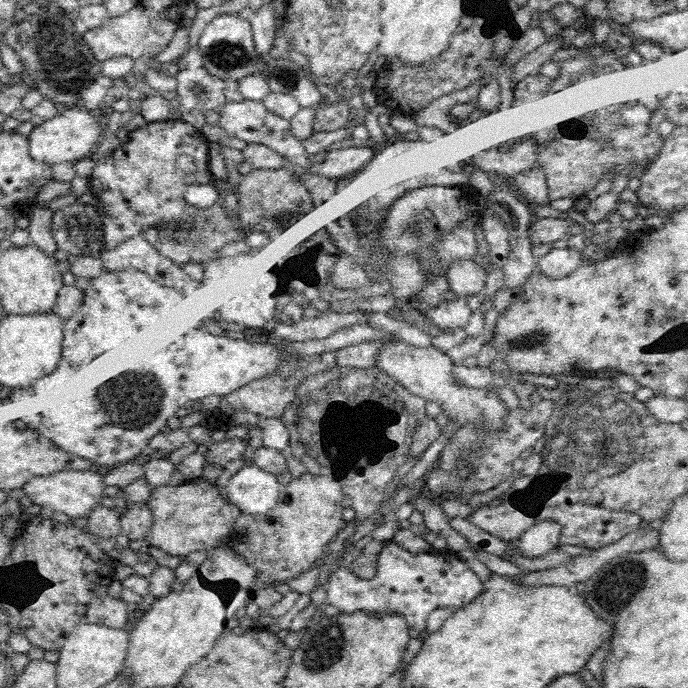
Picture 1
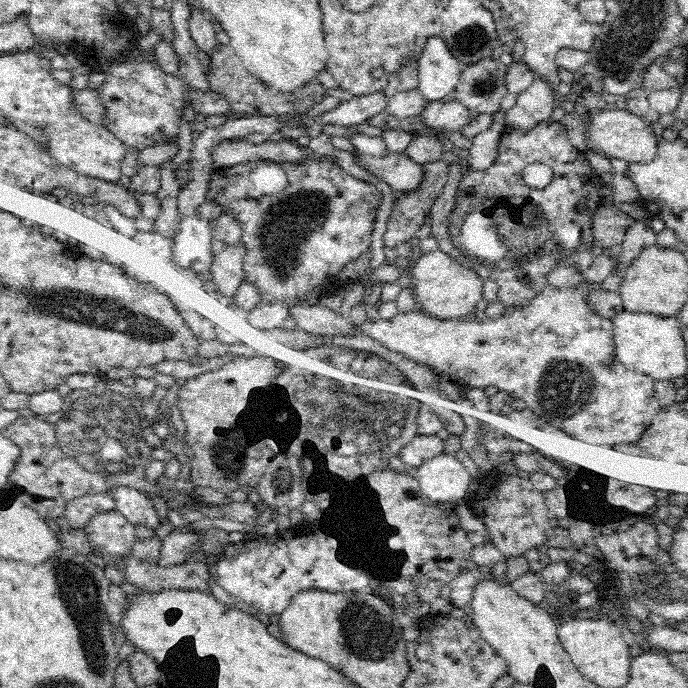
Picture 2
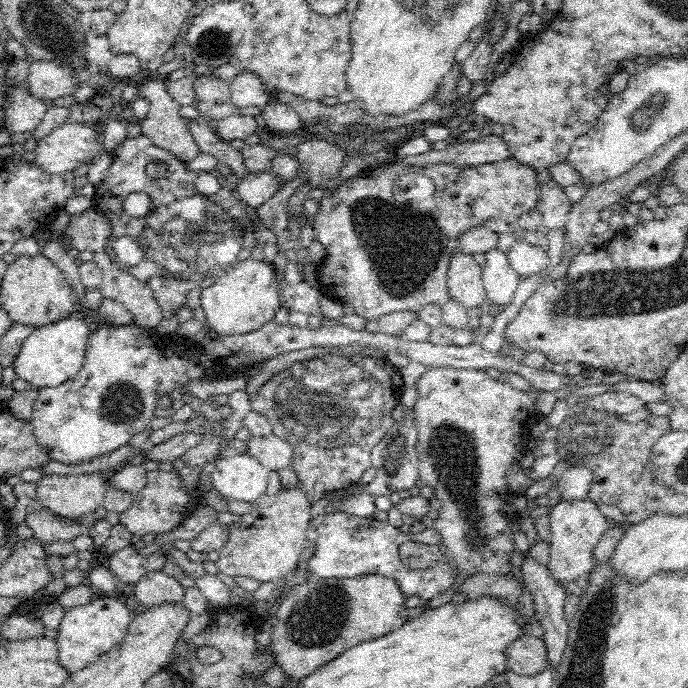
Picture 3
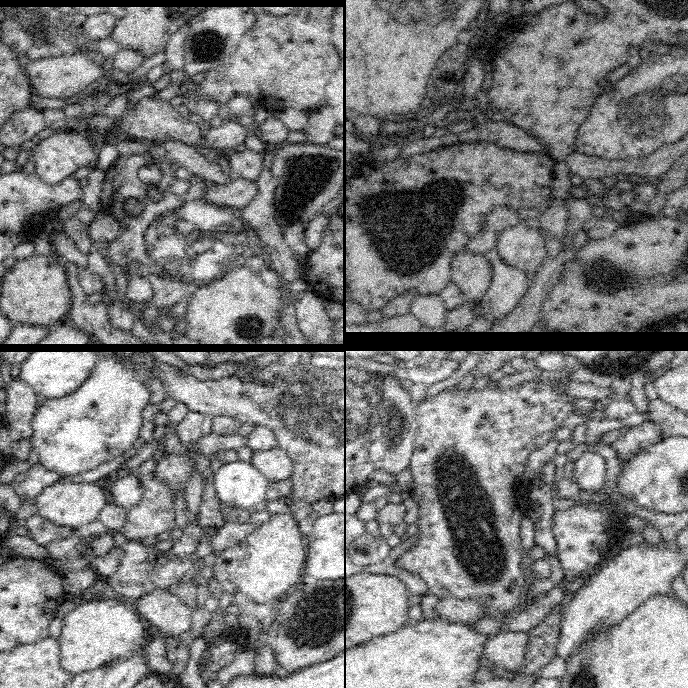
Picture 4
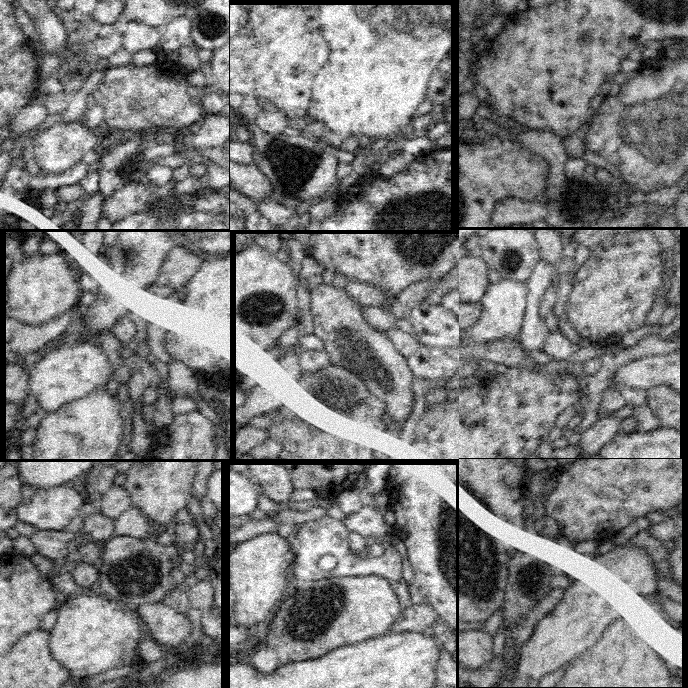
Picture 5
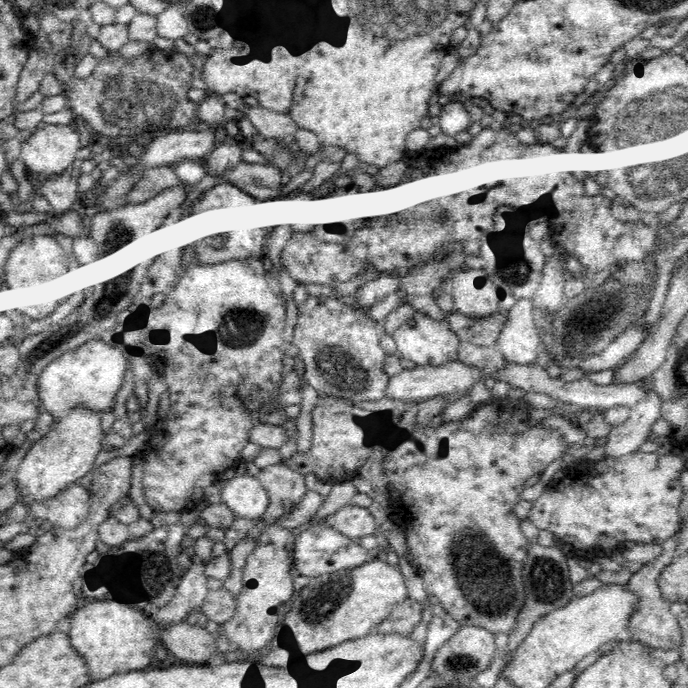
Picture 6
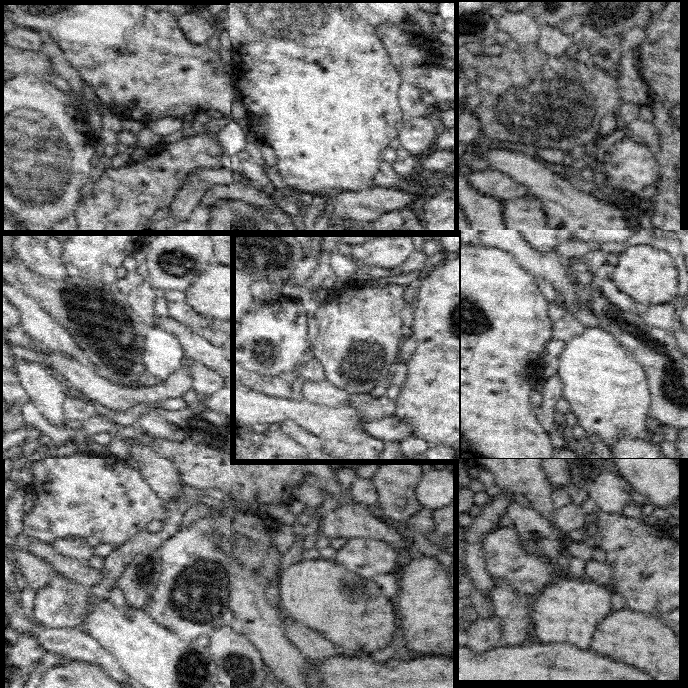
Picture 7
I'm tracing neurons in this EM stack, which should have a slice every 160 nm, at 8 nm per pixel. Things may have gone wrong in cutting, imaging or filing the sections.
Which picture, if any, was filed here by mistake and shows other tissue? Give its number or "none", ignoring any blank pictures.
none

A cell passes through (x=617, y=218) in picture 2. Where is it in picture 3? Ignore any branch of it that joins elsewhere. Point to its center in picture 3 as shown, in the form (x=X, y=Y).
(x=91, y=231)

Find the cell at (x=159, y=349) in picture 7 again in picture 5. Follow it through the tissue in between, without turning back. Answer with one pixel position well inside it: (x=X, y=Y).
(x=503, y=309)

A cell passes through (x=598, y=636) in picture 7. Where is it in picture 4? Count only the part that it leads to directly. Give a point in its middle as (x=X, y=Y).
(x=18, y=682)

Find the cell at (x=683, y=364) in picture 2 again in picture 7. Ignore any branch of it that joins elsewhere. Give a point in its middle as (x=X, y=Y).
(x=607, y=391)

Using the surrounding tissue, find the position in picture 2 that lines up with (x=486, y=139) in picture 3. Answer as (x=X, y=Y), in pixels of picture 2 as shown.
(x=204, y=132)

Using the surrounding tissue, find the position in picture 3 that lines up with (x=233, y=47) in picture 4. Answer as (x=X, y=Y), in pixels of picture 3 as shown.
(x=234, y=41)

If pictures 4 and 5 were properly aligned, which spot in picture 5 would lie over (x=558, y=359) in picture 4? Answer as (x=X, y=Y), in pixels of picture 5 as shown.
(x=551, y=345)

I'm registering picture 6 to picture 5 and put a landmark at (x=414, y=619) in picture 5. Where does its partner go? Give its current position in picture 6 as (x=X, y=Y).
(x=420, y=611)

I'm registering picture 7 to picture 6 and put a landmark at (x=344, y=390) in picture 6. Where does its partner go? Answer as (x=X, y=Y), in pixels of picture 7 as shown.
(x=352, y=385)

